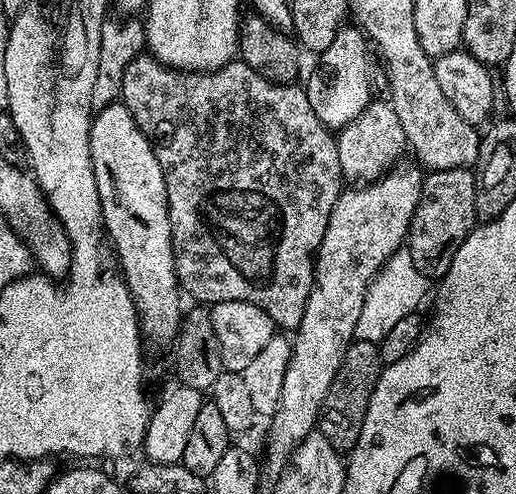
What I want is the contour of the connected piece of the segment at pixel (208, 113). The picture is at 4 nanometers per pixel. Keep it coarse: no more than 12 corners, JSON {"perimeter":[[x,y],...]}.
{"perimeter":[[142,52],[182,291],[296,331],[343,189],[304,85]]}

